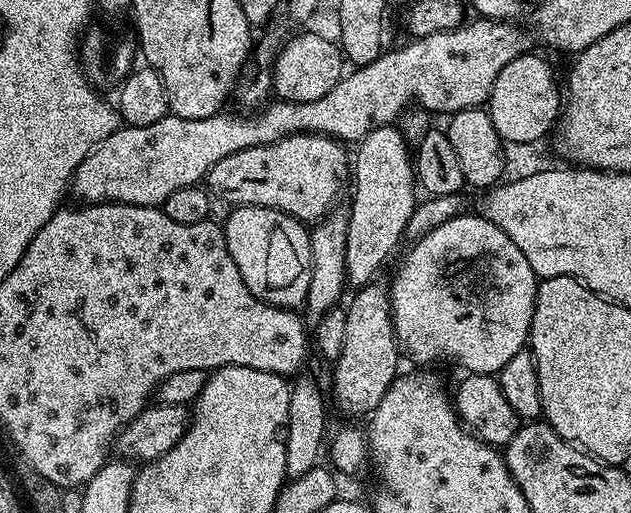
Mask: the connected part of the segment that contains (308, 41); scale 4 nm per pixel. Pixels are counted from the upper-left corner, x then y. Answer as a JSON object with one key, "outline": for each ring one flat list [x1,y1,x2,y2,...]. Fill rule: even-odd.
{"outline":[[314,31,294,35,274,56,272,64,272,91,278,99,288,101,317,101,332,89,344,74,344,56,333,38,325,39]]}

